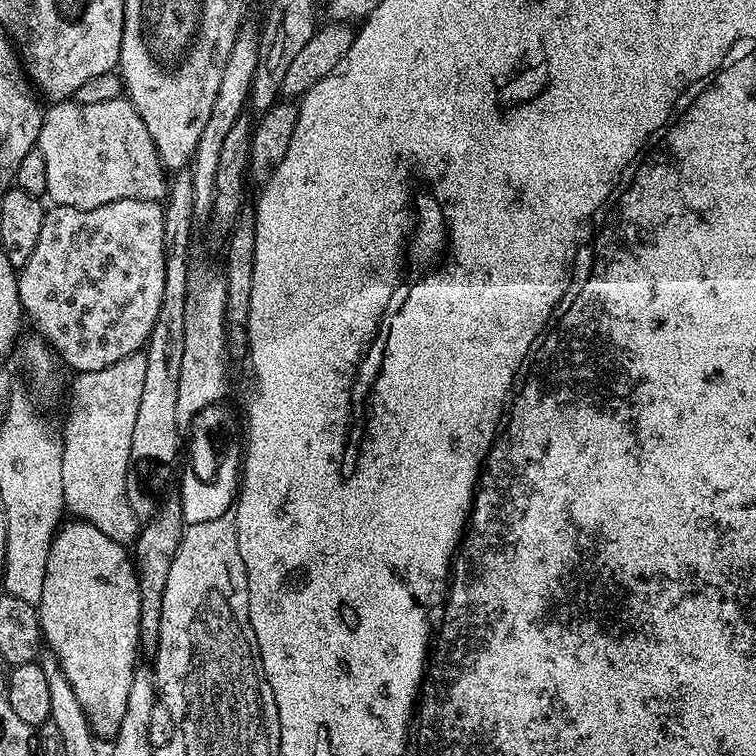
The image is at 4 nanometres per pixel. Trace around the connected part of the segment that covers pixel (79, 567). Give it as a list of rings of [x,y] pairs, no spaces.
[[[68,518],[56,530],[56,536],[50,546],[50,558],[46,558],[46,579],[42,582],[42,598],[38,605],[40,625],[44,631],[47,647],[54,653],[56,661],[62,666],[74,694],[78,694],[78,702],[82,702],[82,710],[88,716],[88,725],[97,737],[115,737],[118,726],[122,722],[122,714],[126,714],[126,694],[130,694],[130,682],[134,678],[138,667],[136,651],[141,651],[140,643],[140,587],[136,577],[136,566],[129,549],[123,544],[112,541],[97,526],[77,518]]]

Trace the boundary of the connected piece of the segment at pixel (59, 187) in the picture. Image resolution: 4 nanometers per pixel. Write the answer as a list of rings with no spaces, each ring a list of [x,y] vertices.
[[[69,98],[63,102],[56,102],[51,105],[44,113],[42,130],[40,131],[40,143],[38,145],[42,158],[46,158],[46,193],[47,199],[52,199],[51,203],[56,206],[70,206],[80,208],[83,212],[98,206],[106,206],[110,202],[119,200],[154,200],[163,201],[166,196],[166,169],[158,158],[158,150],[154,146],[154,138],[150,138],[150,130],[146,130],[146,122],[134,110],[132,101],[127,98],[111,100],[110,102],[90,102],[89,104],[78,104],[75,99]]]

